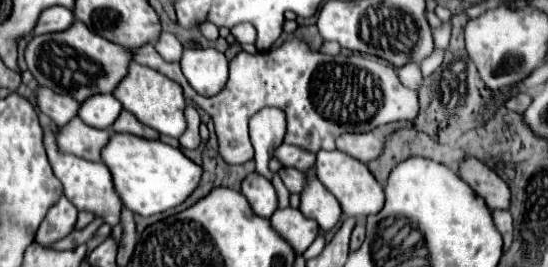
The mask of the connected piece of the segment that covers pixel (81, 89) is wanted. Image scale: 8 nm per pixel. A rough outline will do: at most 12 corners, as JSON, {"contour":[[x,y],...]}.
{"contour":[[75,21],[33,37],[41,87],[83,103],[113,93],[135,59]]}

